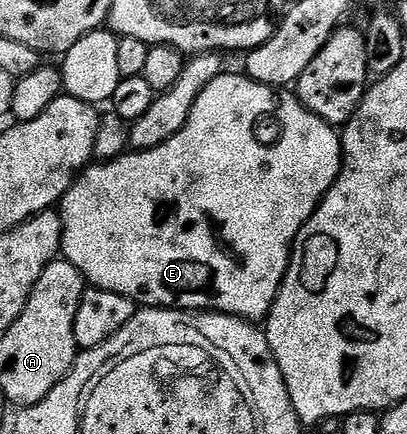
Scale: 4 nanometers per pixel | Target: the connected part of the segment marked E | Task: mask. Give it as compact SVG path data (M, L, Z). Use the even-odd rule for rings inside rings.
M224 73L218 75L213 81L209 81L203 87L203 92L197 97L197 101L193 105L193 109L189 113L189 117L185 121L185 125L181 129L181 133L177 133L167 143L162 143L159 147L154 147L148 151L132 150L130 153L119 155L115 159L96 162L94 165L88 166L83 174L75 180L66 193L64 193L61 200L61 206L58 208L59 216L63 222L63 249L61 252L62 258L68 259L75 268L83 274L84 280L91 287L100 287L106 291L113 293L121 293L125 297L129 297L137 305L142 305L144 308L149 307L165 307L172 311L216 311L222 315L236 315L239 319L248 321L263 321L266 320L267 315L271 311L273 301L277 297L277 293L283 284L283 278L287 272L288 265L291 264L291 250L295 247L295 239L301 233L301 229L309 221L309 217L313 217L313 213L321 205L321 201L329 193L329 189L337 181L339 170L343 167L343 145L341 142L341 135L336 128L327 123L321 117L317 117L309 108L304 107L303 102L300 101L298 94L292 93L287 89L279 89L253 81L245 73L239 75L230 75Z

